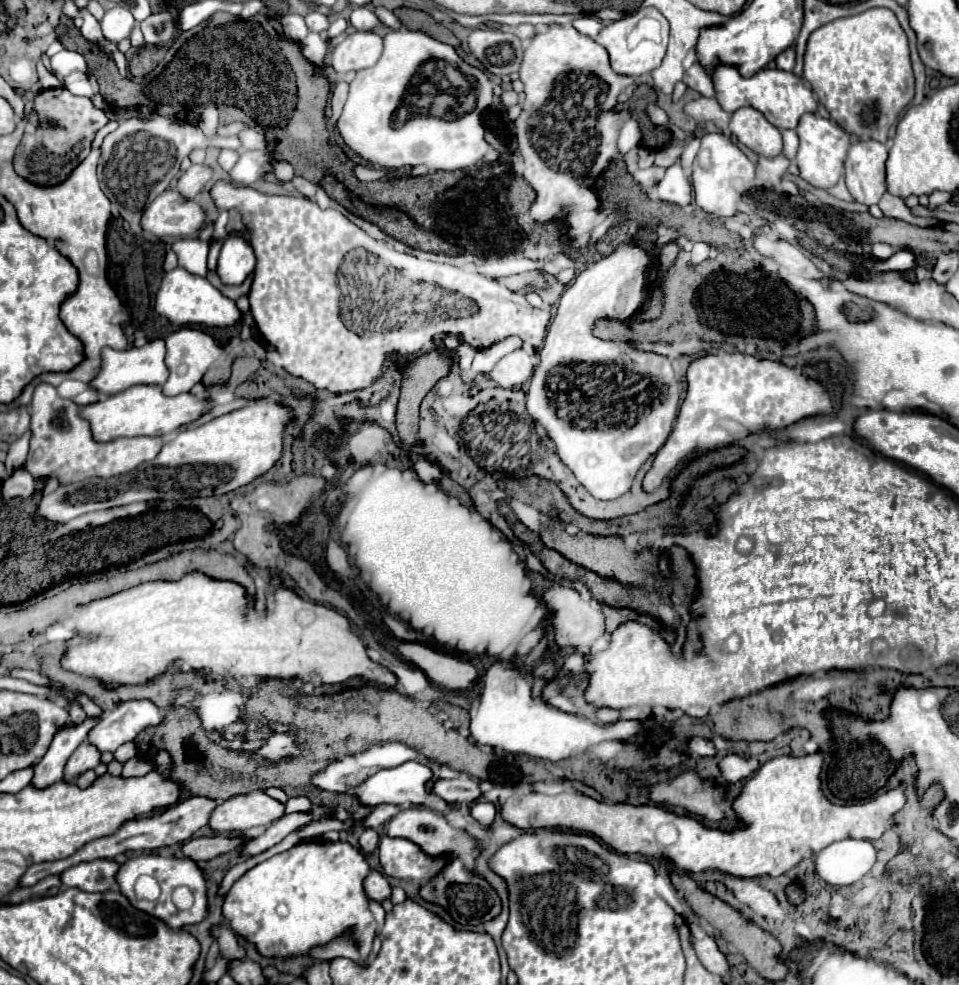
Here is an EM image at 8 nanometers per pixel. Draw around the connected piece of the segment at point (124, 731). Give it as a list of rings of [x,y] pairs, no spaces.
[[[128,701],[108,713],[98,725],[88,731],[86,743],[94,745],[100,753],[116,751],[120,745],[134,741],[140,731],[160,725],[162,715],[150,701]]]

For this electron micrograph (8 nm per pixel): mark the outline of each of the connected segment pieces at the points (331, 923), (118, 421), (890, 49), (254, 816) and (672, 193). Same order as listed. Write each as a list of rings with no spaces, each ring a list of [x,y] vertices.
[[[310,841],[298,843],[292,849],[274,855],[272,859],[250,869],[242,879],[238,879],[224,901],[224,917],[230,921],[234,933],[256,943],[258,951],[266,957],[286,957],[286,955],[304,955],[316,945],[326,945],[338,935],[352,929],[354,939],[358,941],[360,953],[366,959],[372,941],[376,935],[374,917],[368,911],[368,897],[364,891],[364,877],[370,873],[370,867],[360,853],[360,849],[350,843],[328,843],[328,841]]]
[[[142,385],[142,387],[128,387],[116,395],[104,397],[96,403],[84,405],[80,415],[90,423],[92,439],[98,443],[108,443],[118,437],[136,437],[136,435],[150,435],[162,437],[176,431],[180,425],[196,421],[208,399],[198,399],[192,393],[182,393],[176,397],[166,397],[158,385]]]
[[[884,7],[826,23],[808,39],[804,79],[846,133],[884,141],[890,125],[914,97],[908,37],[896,15]]]
[[[262,791],[238,795],[218,803],[208,819],[208,827],[218,833],[246,831],[258,825],[270,825],[284,815],[284,805]]]
[[[680,161],[668,167],[664,179],[658,185],[656,195],[660,201],[668,201],[680,207],[686,207],[692,203],[692,185],[680,167]]]

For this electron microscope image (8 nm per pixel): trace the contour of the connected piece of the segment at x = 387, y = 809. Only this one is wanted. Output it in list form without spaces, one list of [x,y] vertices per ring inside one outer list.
[[[376,805],[376,807],[362,819],[362,825],[364,825],[364,827],[372,827],[372,829],[384,827],[400,809],[402,809],[402,807],[398,807],[398,805]]]

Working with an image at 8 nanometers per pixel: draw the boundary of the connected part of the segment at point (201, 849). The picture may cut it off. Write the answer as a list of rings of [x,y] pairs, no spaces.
[[[216,835],[216,837],[202,837],[202,839],[192,839],[182,845],[182,853],[194,861],[206,861],[214,859],[222,853],[228,853],[242,843],[246,843],[246,837],[230,837],[230,835]]]

